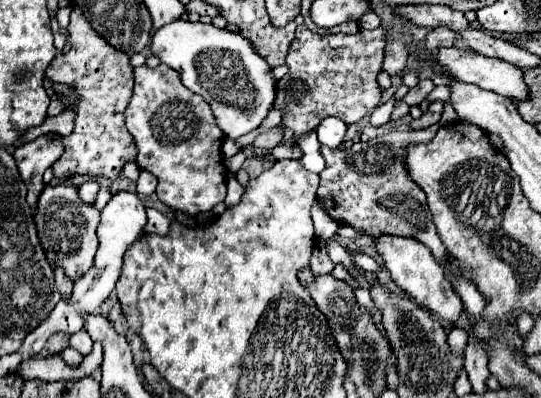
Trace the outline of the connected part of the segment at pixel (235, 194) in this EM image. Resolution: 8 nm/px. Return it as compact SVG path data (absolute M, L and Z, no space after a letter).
M228 173L228 177L226 177L226 185L228 185L228 195L226 195L224 203L230 207L230 205L236 205L236 203L240 201L244 189L242 189L242 185L236 181L236 177L234 177L232 173Z

